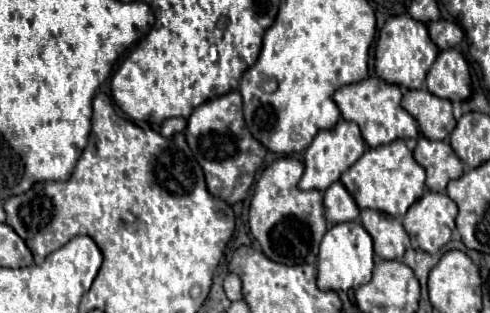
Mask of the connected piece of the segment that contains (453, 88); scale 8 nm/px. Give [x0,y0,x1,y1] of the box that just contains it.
[427,50,470,102]

